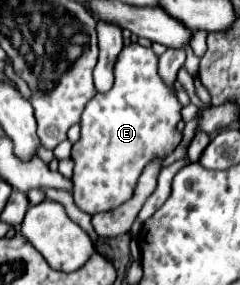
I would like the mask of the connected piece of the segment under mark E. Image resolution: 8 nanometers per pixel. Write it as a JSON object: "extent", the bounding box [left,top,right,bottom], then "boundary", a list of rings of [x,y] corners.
{"extent":[71,43,181,215],"boundary":[[[139,43],[127,45],[115,61],[113,75],[115,75],[115,83],[111,91],[97,93],[87,103],[85,113],[81,117],[81,137],[73,145],[73,151],[71,151],[71,157],[75,161],[73,199],[75,199],[75,205],[89,215],[117,209],[119,205],[129,201],[143,167],[153,157],[167,157],[181,141],[181,133],[175,129],[177,121],[181,119],[179,101],[169,91],[169,87],[165,87],[165,83],[161,81],[157,73],[157,57],[153,49],[141,47]]]}

